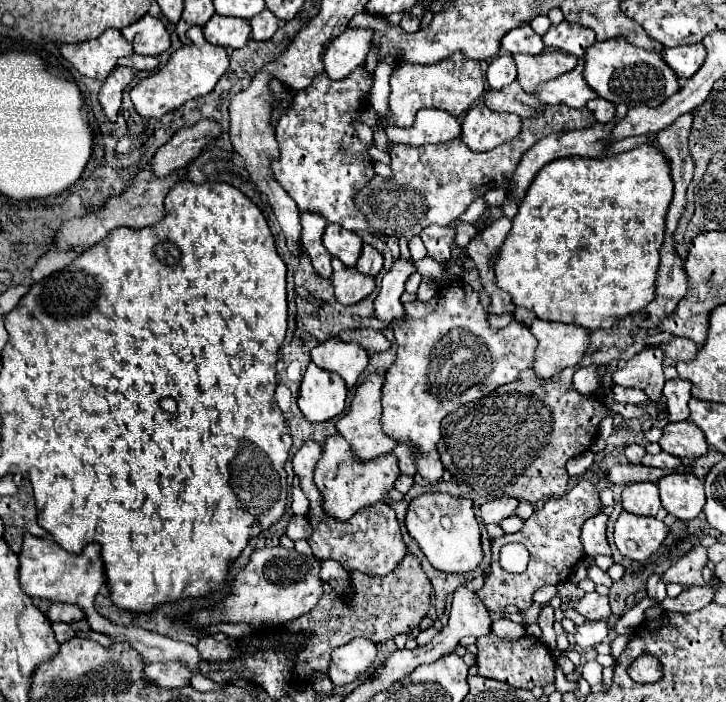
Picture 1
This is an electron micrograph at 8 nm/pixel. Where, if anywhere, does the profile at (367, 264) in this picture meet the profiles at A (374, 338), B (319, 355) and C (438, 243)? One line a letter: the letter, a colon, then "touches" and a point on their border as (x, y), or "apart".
A: apart
B: apart
C: apart

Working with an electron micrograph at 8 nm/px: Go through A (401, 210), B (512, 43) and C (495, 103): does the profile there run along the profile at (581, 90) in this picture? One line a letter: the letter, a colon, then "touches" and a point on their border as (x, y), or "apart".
A: touches (565, 105)
B: apart
C: touches (537, 100)

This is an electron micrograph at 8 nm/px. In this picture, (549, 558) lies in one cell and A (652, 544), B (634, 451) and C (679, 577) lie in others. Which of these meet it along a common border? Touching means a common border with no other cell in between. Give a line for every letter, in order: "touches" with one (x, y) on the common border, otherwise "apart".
A: apart
B: apart
C: apart

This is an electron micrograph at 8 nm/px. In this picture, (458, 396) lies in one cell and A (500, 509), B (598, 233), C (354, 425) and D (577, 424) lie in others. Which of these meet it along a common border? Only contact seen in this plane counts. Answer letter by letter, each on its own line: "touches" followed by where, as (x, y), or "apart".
A: apart
B: touches (493, 268)
C: touches (382, 413)
D: touches (465, 404)

